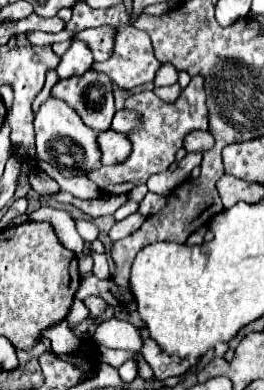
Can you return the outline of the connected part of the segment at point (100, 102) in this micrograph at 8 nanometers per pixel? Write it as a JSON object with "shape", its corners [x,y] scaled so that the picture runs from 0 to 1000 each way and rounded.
{"shape":[[[330,182],[307,197],[216,208],[193,244],[261,264],[360,341],[405,336],[436,295],[420,203],[367,182]]]}

